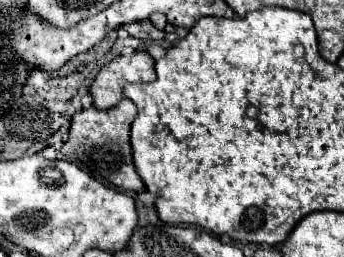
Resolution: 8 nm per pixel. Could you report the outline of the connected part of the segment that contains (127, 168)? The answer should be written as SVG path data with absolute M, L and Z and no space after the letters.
M121 99L119 105L107 111L89 107L75 113L71 119L69 139L67 143L63 143L61 153L75 163L83 163L85 167L89 167L89 173L105 183L111 183L125 191L135 191L135 193L145 191L145 185L133 165L133 153L129 143L129 127L135 115L137 115L137 107L129 99Z

